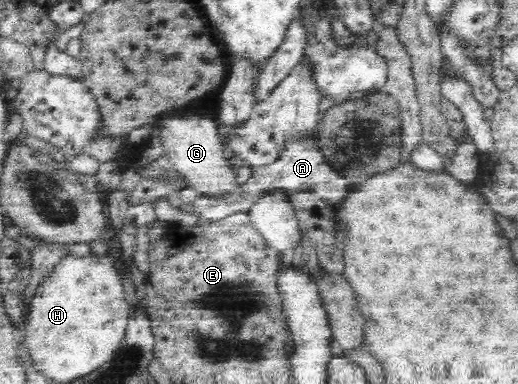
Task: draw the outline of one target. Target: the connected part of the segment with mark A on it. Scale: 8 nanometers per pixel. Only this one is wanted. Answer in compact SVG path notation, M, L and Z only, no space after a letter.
M316 139L305 144L294 144L288 148L288 153L284 154L277 163L269 167L255 168L253 176L246 183L233 188L229 193L218 196L201 195L194 203L194 213L196 221L219 221L229 215L249 212L251 207L257 203L266 193L281 190L312 191L320 195L322 200L330 207L335 208L343 203L345 197L349 195L350 179L345 179L333 171L319 151Z

